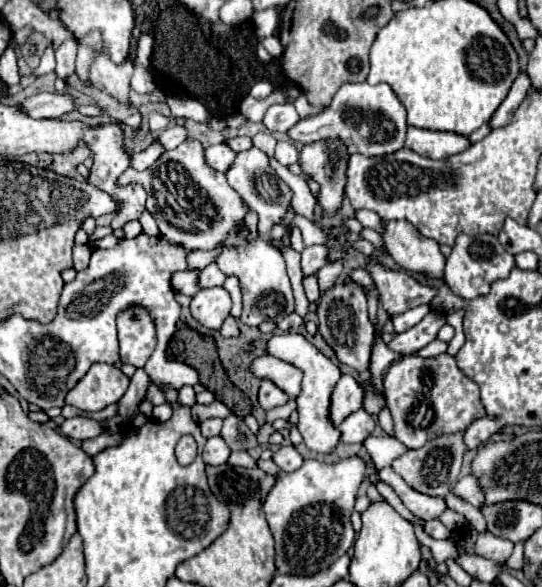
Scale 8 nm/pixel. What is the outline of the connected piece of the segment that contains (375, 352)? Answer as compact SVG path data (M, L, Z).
M378 339L378 343L372 349L372 359L370 359L370 375L372 375L372 387L376 389L376 393L382 397L382 373L390 367L390 363L394 363L398 357L398 353L390 351L382 339Z

